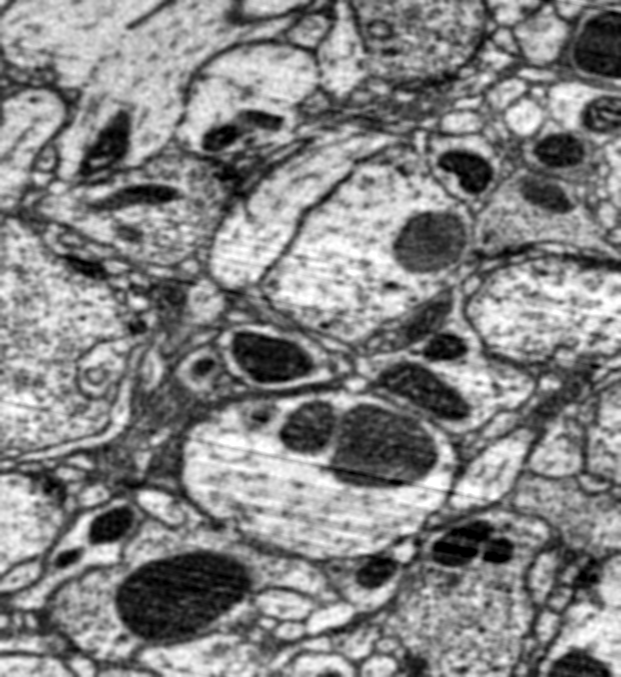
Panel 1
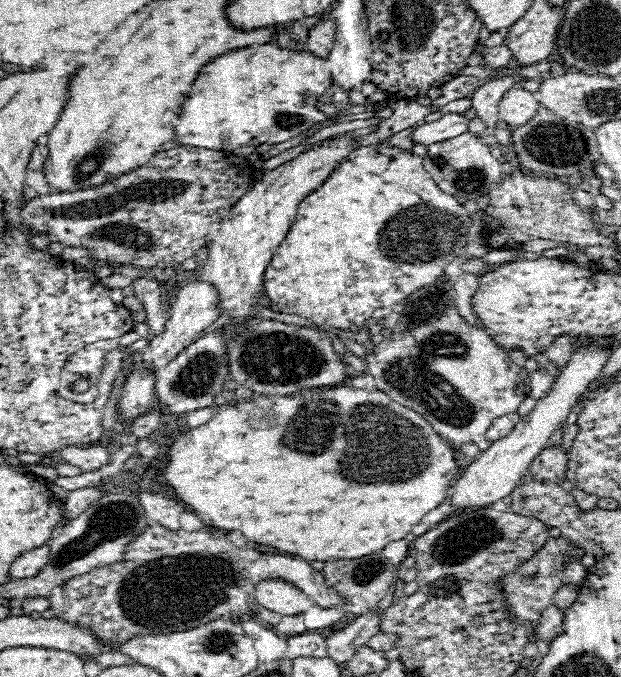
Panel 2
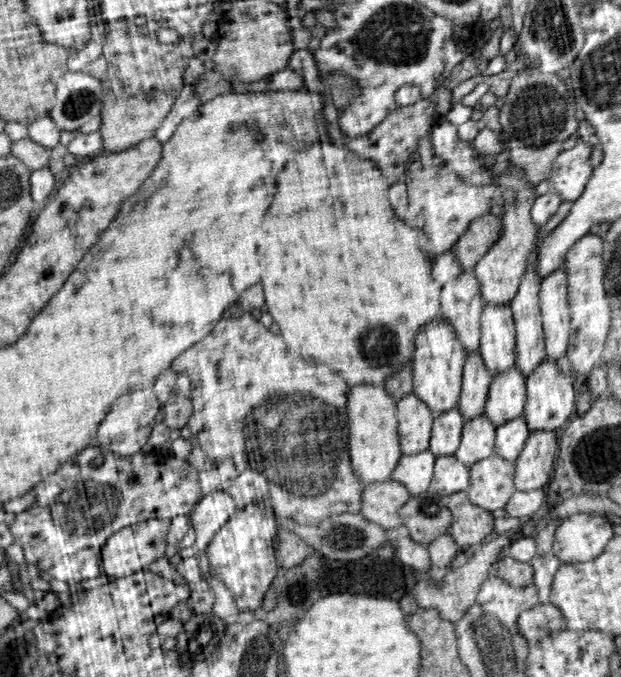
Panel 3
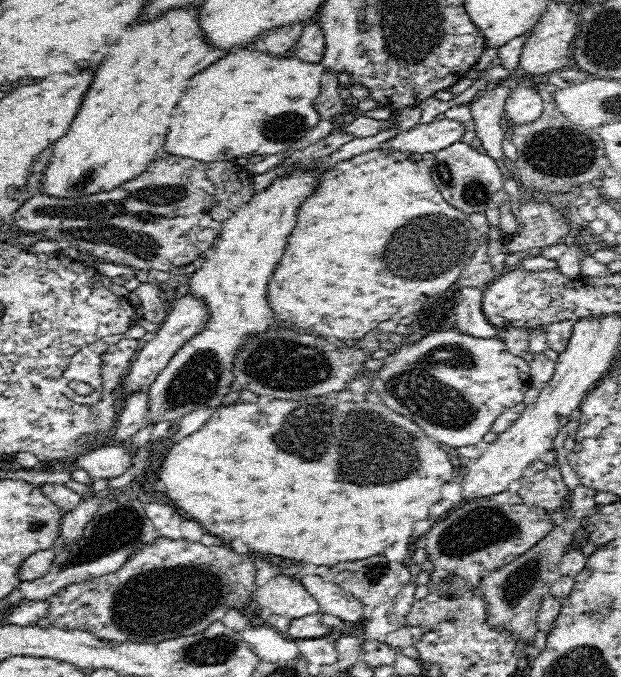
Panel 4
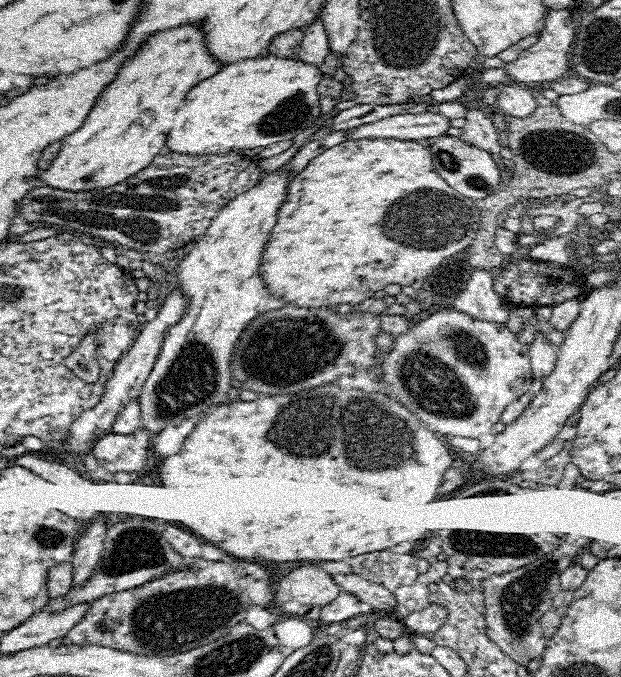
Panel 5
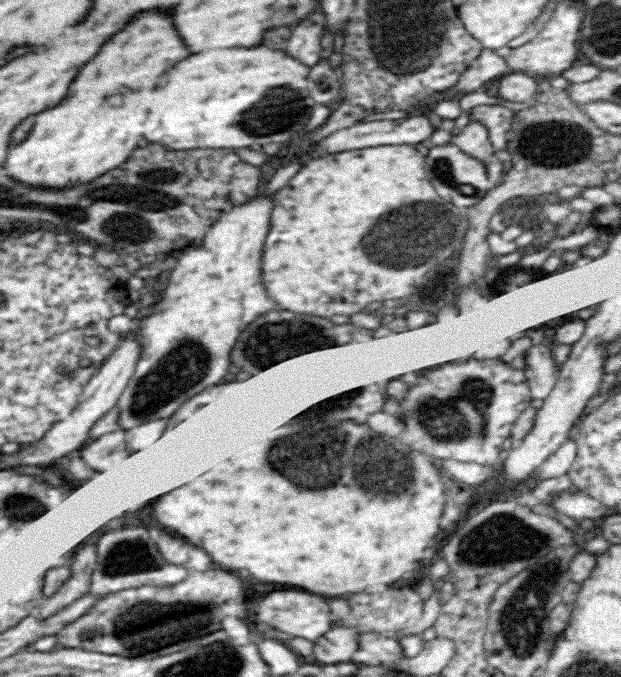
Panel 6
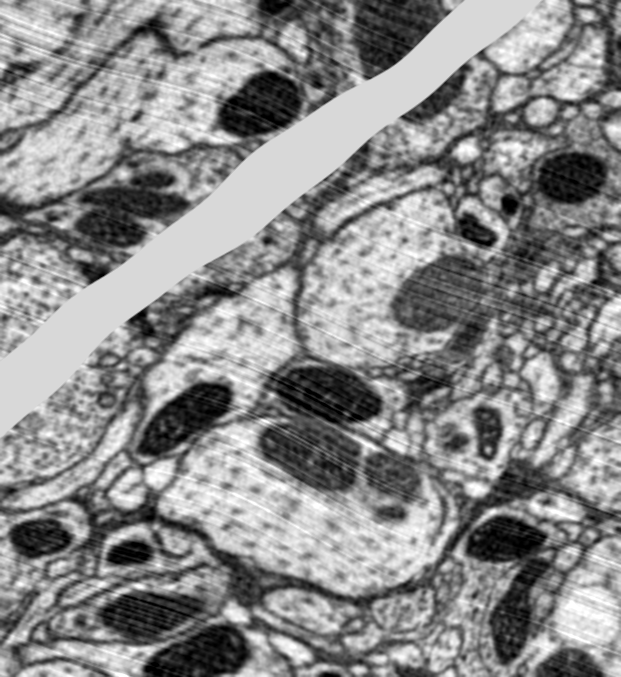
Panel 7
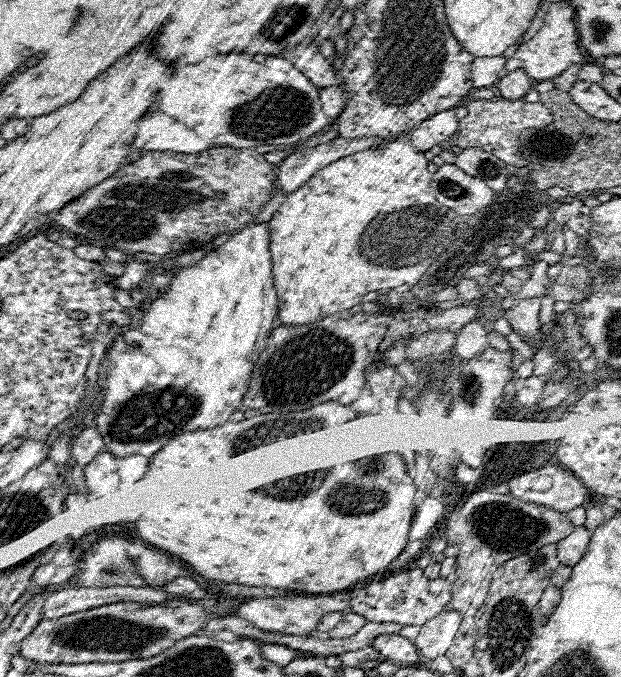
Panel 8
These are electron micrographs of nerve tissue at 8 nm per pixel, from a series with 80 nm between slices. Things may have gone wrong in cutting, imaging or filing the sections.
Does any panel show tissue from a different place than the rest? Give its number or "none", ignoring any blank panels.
3

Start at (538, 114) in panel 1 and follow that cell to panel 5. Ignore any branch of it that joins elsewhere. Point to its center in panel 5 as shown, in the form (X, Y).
(515, 103)

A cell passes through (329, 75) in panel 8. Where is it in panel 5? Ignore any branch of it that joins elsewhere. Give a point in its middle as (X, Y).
(315, 47)

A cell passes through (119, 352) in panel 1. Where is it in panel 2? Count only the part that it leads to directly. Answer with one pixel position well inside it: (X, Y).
(90, 361)

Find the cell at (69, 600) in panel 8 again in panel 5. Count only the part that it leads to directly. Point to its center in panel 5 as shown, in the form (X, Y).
(37, 632)

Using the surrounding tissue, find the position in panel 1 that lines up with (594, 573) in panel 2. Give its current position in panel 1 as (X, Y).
(592, 569)

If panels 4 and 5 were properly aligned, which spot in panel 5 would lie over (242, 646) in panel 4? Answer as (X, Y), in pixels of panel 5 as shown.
(269, 644)

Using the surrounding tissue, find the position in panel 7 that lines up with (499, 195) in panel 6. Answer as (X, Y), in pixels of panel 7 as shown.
(518, 238)

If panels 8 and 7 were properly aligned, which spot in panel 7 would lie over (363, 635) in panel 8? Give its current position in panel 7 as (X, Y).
(387, 646)

